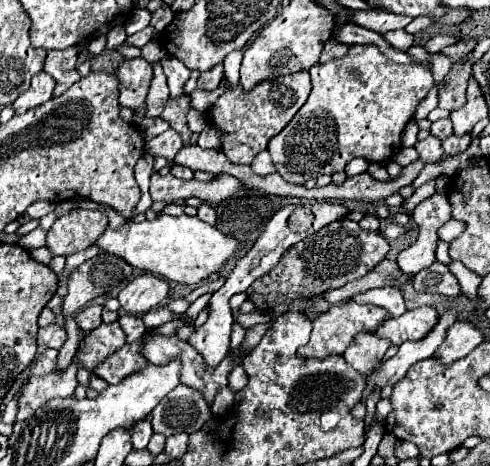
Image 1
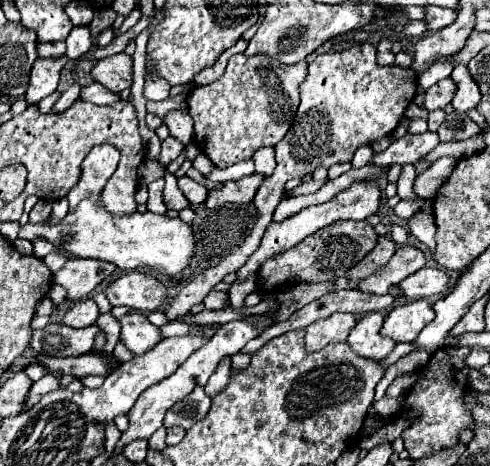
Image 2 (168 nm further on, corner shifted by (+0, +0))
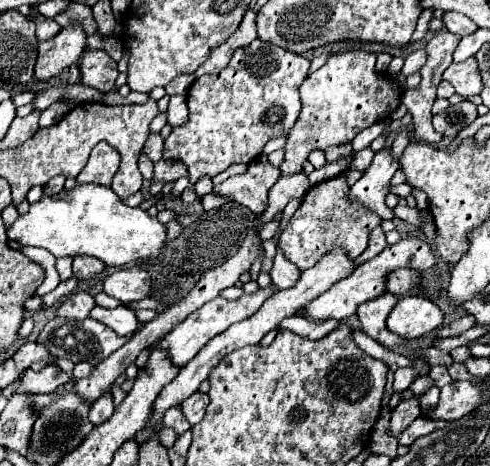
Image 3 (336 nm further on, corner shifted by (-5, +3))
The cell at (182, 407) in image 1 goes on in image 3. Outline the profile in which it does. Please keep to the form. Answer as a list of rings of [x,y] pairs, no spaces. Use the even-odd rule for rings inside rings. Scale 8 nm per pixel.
[[[197,391],[197,393],[193,393],[189,399],[185,399],[185,401],[181,403],[181,411],[183,411],[185,419],[187,419],[191,425],[195,425],[195,423],[199,423],[199,421],[203,419],[207,405],[209,405],[209,395]]]

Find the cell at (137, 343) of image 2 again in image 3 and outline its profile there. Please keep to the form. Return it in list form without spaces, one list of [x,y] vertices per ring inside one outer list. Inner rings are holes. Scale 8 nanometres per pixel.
[[[119,305],[115,309],[103,309],[103,307],[95,307],[91,311],[91,319],[97,319],[101,323],[105,323],[107,327],[111,327],[117,335],[121,337],[127,337],[127,335],[133,335],[137,333],[139,329],[139,319],[135,315],[135,311],[131,311],[129,307],[125,305]]]

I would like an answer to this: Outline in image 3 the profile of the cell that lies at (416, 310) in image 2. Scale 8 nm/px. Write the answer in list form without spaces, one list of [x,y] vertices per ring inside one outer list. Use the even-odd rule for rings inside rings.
[[[407,295],[401,297],[389,313],[387,329],[403,339],[415,339],[437,329],[443,323],[443,319],[445,315],[441,317],[441,309],[431,299],[423,295]]]

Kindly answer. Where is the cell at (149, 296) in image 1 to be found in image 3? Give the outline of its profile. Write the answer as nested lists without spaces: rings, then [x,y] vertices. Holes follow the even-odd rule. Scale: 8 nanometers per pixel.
[[[131,267],[131,269],[121,269],[109,275],[103,281],[103,291],[121,303],[133,303],[149,297],[151,285],[149,285],[151,275],[143,269]]]

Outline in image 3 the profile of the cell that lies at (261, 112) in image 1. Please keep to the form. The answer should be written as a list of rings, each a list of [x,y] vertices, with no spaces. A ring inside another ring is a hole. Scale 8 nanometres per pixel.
[[[255,39],[251,45],[237,49],[217,77],[203,75],[191,85],[187,93],[189,123],[175,127],[163,149],[163,159],[179,159],[189,169],[191,185],[181,195],[185,203],[197,199],[193,185],[201,175],[215,177],[233,163],[251,163],[269,139],[291,131],[301,111],[297,85],[307,75],[309,61],[305,57]]]

